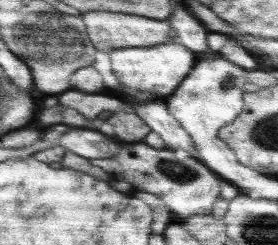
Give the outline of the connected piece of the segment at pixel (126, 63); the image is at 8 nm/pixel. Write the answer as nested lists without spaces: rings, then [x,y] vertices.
[[[177,37],[150,47],[113,49],[109,56],[112,72],[118,78],[119,85],[124,86],[125,90],[154,93],[158,98],[171,96],[196,61],[193,52],[181,45]]]

